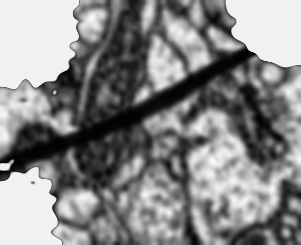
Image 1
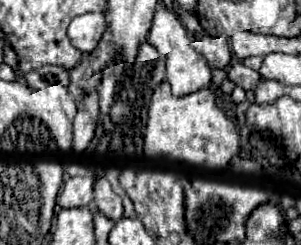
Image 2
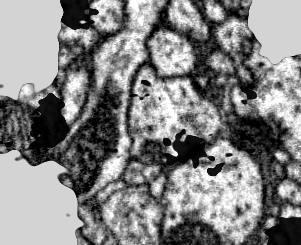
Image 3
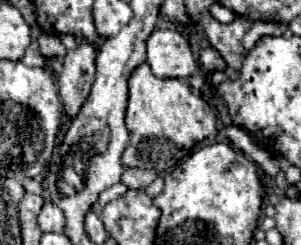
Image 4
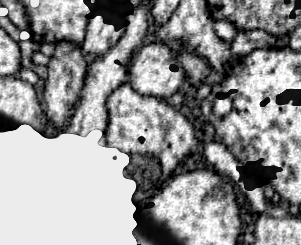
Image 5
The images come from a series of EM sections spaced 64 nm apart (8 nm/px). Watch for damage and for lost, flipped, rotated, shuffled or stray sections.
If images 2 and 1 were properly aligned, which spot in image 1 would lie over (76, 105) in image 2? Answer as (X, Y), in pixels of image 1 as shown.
(52, 103)

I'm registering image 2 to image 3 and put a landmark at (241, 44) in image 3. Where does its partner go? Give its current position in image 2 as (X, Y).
(255, 57)

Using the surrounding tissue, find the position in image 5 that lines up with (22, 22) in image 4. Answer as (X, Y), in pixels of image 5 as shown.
(8, 41)

